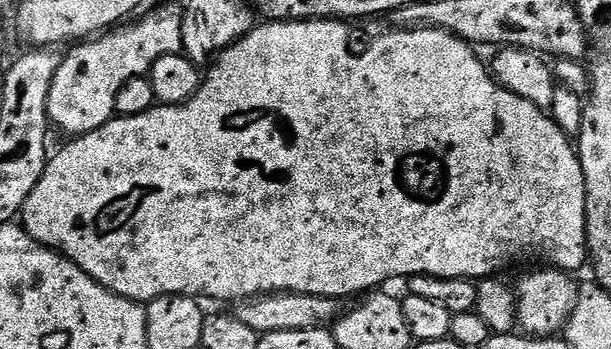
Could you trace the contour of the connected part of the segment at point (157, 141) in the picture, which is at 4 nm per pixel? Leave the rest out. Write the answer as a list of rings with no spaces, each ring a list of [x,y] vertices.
[[[290,19],[288,21],[265,21],[254,26],[241,39],[234,41],[229,47],[221,51],[212,60],[210,71],[204,72],[201,87],[185,103],[170,103],[168,105],[154,105],[147,113],[138,115],[117,115],[109,119],[107,125],[103,125],[86,135],[70,138],[62,151],[52,152],[51,158],[45,164],[43,177],[39,177],[39,185],[31,189],[31,197],[23,205],[19,216],[20,226],[25,228],[29,236],[44,247],[52,247],[60,251],[65,258],[71,260],[83,273],[87,273],[99,285],[111,289],[117,295],[128,299],[134,299],[136,303],[148,305],[152,299],[158,299],[161,295],[192,295],[205,299],[233,299],[232,301],[244,301],[259,295],[267,295],[279,291],[291,293],[307,293],[308,295],[332,295],[334,297],[346,297],[345,295],[357,295],[372,292],[380,283],[388,279],[401,279],[411,275],[434,275],[437,279],[471,279],[480,281],[501,273],[504,267],[509,267],[513,259],[538,259],[538,264],[546,267],[555,267],[559,271],[577,273],[581,266],[587,263],[587,248],[585,245],[585,182],[583,181],[583,169],[579,165],[576,146],[571,142],[570,136],[561,132],[559,125],[542,108],[531,105],[531,101],[523,101],[515,93],[497,84],[490,68],[481,64],[481,59],[476,55],[474,48],[457,35],[450,31],[440,31],[434,27],[414,27],[412,29],[389,29],[386,35],[381,35],[362,55],[353,55],[349,48],[348,22],[340,19]]]

